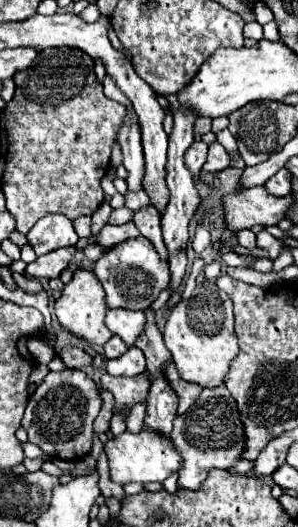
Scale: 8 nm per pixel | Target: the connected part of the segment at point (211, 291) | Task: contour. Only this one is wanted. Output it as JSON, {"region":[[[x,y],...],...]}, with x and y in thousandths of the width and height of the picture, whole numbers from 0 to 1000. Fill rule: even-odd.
{"region":[[[708,533],[668,537],[654,560],[634,571],[607,571],[581,583],[547,639],[601,712],[634,727],[701,738],[755,727],[762,700],[802,674],[802,651],[782,624],[782,575],[762,556],[728,548],[728,541]]]}

